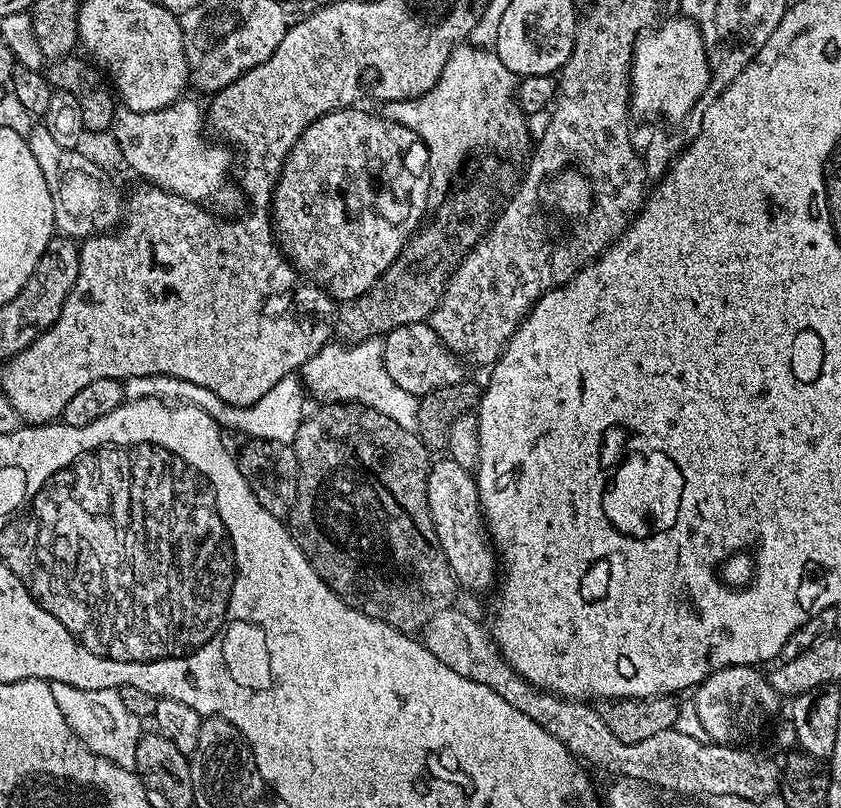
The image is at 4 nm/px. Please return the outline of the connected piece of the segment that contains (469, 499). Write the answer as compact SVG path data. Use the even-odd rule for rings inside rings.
M433 459L426 478L426 498L430 502L430 518L434 518L434 534L438 534L442 554L446 554L446 562L457 585L472 592L484 592L491 584L495 585L498 580L498 553L484 522L475 475L453 460Z

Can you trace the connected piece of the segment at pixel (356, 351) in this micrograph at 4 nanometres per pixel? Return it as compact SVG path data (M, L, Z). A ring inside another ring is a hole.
M371 336L369 340L357 340L349 344L336 343L330 342L300 367L298 375L307 395L320 400L322 405L341 402L365 404L378 410L378 414L386 414L386 418L394 418L398 426L415 429L420 397L410 394L410 390L402 390L402 386L398 386L398 382L394 382L394 378L386 374L384 364L380 361L384 349L383 339Z

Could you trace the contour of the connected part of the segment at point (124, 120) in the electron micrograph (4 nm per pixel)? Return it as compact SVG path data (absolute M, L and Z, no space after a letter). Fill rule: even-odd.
M181 98L162 110L149 112L121 107L110 132L116 135L121 158L141 176L141 181L187 200L205 202L227 190L228 171L234 168L234 152L231 147L204 137L205 113L201 105L199 108L188 99Z

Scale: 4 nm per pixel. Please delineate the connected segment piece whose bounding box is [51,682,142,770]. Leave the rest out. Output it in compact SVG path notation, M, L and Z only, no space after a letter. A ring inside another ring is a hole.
M51 682L51 686L54 702L58 702L58 710L62 710L62 718L66 718L70 730L74 730L76 737L94 755L129 770L136 768L142 721L126 710L117 689L78 690L78 686L66 686L66 682Z

